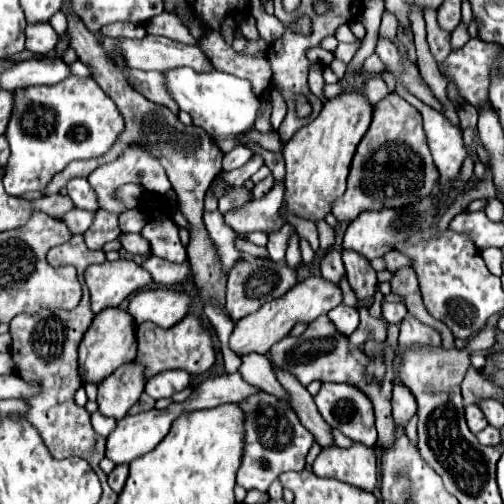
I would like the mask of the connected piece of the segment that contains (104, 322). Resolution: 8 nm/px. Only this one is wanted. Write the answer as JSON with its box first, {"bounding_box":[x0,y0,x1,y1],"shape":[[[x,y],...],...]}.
{"bounding_box":[79,308,137,384],"shape":[[[105,308],[99,312],[85,332],[83,342],[79,344],[79,374],[83,382],[99,384],[105,376],[109,376],[121,364],[133,362],[137,354],[137,338],[135,338],[137,324],[131,314],[123,308]]]}

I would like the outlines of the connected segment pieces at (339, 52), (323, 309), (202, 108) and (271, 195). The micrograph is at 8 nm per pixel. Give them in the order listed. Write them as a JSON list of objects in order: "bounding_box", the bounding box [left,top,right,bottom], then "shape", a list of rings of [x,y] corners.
[{"bounding_box":[333,39,363,65],"shape":[[[358,39],[354,43],[340,42],[338,44],[337,48],[335,49],[335,51],[333,52],[335,58],[342,61],[346,65],[349,64],[350,61],[355,56],[358,49],[361,47],[362,41],[363,41],[363,39],[361,39],[361,40]]]},{"bounding_box":[229,276,341,356],"shape":[[[311,276],[311,278],[295,284],[285,296],[263,304],[259,312],[255,312],[255,314],[245,316],[243,320],[239,320],[235,324],[235,330],[229,336],[229,348],[237,356],[245,356],[245,354],[251,354],[251,352],[267,354],[269,348],[275,342],[279,342],[281,338],[285,338],[299,320],[313,322],[317,316],[327,314],[331,308],[335,308],[339,304],[341,304],[341,290],[339,290],[339,286],[327,282],[325,278]]]},{"bounding_box":[163,66,259,136],"shape":[[[181,66],[175,70],[163,72],[165,88],[169,96],[177,102],[179,110],[191,114],[195,126],[201,126],[209,132],[209,136],[217,134],[241,134],[253,126],[259,114],[259,98],[251,92],[251,84],[233,74],[211,70],[211,72],[195,72],[189,66]]]},{"bounding_box":[223,182,285,236],"shape":[[[275,182],[275,186],[263,198],[259,200],[253,198],[237,210],[229,210],[223,218],[239,236],[245,236],[255,230],[261,230],[261,232],[279,230],[283,224],[279,216],[283,192],[285,192],[285,184]]]}]

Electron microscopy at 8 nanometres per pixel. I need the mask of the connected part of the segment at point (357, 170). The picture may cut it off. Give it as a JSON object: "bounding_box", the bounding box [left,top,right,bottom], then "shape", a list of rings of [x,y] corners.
{"bounding_box":[333,94,439,222],"shape":[[[387,94],[373,106],[373,118],[367,134],[357,146],[347,178],[347,192],[335,200],[333,216],[339,222],[351,222],[365,210],[403,208],[431,196],[437,190],[439,172],[427,146],[423,118],[415,106],[397,94]]]}

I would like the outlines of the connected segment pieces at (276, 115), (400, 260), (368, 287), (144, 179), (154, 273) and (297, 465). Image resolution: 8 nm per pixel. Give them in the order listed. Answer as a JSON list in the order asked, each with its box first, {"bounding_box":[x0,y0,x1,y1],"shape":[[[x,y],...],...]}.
[{"bounding_box":[268,89,287,128],"shape":[[[268,89],[271,91],[271,104],[273,104],[273,110],[271,110],[271,126],[273,128],[279,128],[279,124],[283,122],[283,118],[285,118],[285,114],[287,114],[287,106],[285,106],[285,102],[283,102],[283,98],[279,96],[279,92],[275,89]]]},{"bounding_box":[383,250,409,272],"shape":[[[397,250],[387,252],[387,254],[383,256],[383,260],[385,260],[385,270],[389,270],[389,272],[393,272],[393,270],[397,270],[397,268],[409,264],[409,258],[405,258],[403,254],[399,254]]]},{"bounding_box":[343,250,377,302],"shape":[[[343,250],[343,262],[345,262],[345,270],[347,270],[347,280],[357,296],[357,300],[363,302],[363,300],[373,298],[375,286],[377,286],[377,276],[375,276],[375,270],[369,266],[369,262],[351,250]]]},{"bounding_box":[89,148,171,214],"shape":[[[127,148],[127,152],[123,156],[119,156],[119,160],[115,160],[113,164],[105,164],[99,166],[91,176],[89,176],[89,184],[97,194],[97,204],[101,210],[107,210],[111,214],[123,214],[127,208],[123,208],[123,202],[117,196],[117,188],[121,188],[123,184],[141,184],[147,192],[151,194],[167,194],[171,188],[171,182],[167,180],[167,174],[163,170],[163,166],[159,164],[159,160],[155,160],[155,156],[151,156],[145,148]]]},{"bounding_box":[141,256,189,286],"shape":[[[155,256],[145,258],[141,268],[145,268],[159,286],[173,286],[177,282],[185,282],[189,276],[189,264],[187,262],[171,264],[167,260],[161,260]]]},{"bounding_box":[237,390,313,492],"shape":[[[259,390],[247,400],[241,400],[239,408],[243,408],[245,412],[245,422],[243,422],[245,448],[243,448],[241,468],[237,472],[239,486],[243,486],[245,490],[267,492],[271,482],[281,472],[305,468],[305,456],[313,444],[313,436],[311,432],[307,432],[307,428],[303,428],[303,424],[299,422],[289,404],[275,398],[273,394]]]}]

